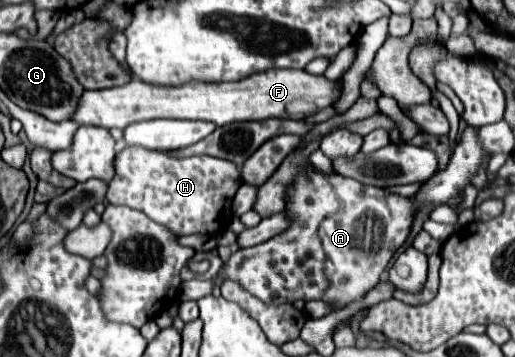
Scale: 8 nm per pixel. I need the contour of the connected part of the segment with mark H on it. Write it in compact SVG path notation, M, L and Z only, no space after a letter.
M126 147L116 155L116 175L108 187L108 203L128 205L176 235L216 235L232 221L232 199L240 187L240 167L208 155L174 159L160 151Z

